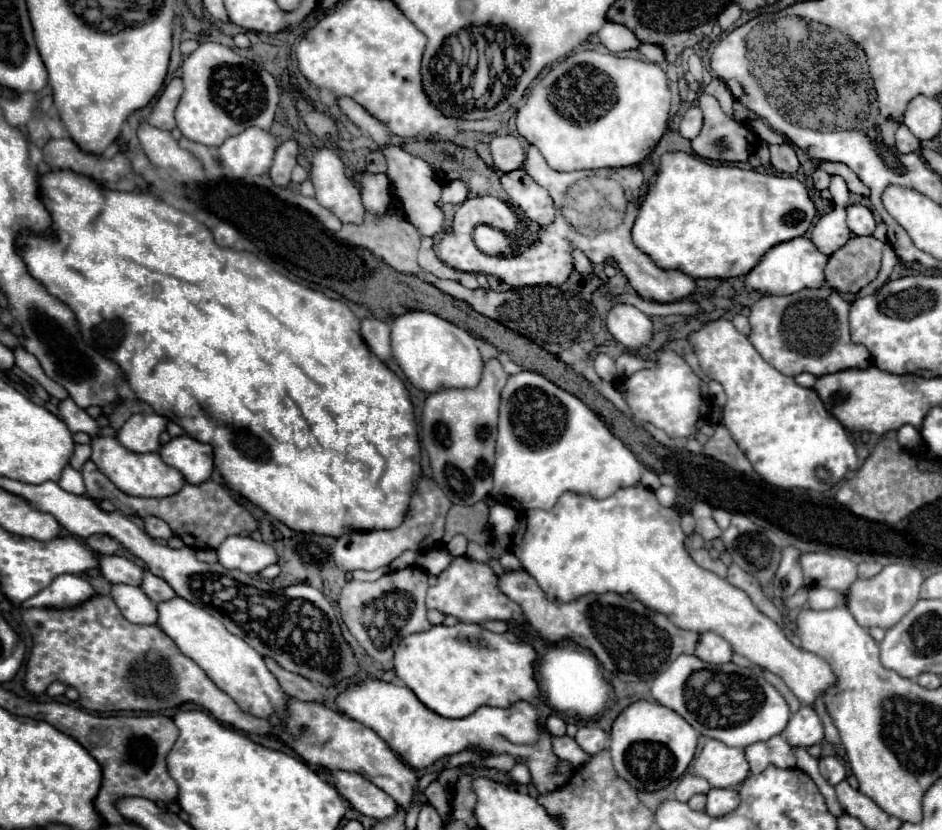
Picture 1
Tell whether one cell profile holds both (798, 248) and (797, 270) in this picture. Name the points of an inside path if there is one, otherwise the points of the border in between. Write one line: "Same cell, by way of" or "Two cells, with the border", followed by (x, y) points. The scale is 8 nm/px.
Same cell, by way of (795, 259)

